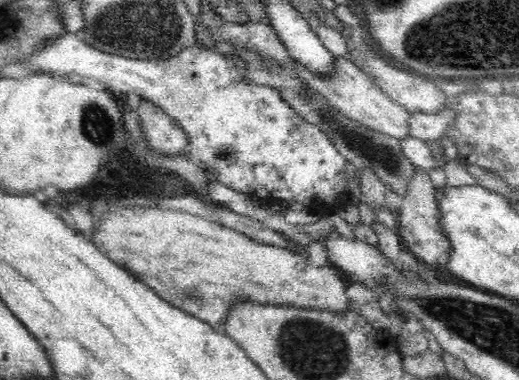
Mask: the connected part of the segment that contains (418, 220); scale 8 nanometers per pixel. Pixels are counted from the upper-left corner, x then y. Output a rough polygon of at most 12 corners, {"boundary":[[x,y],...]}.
{"boundary":[[416,174],[401,196],[398,234],[409,256],[443,261],[442,229],[434,184]]}

